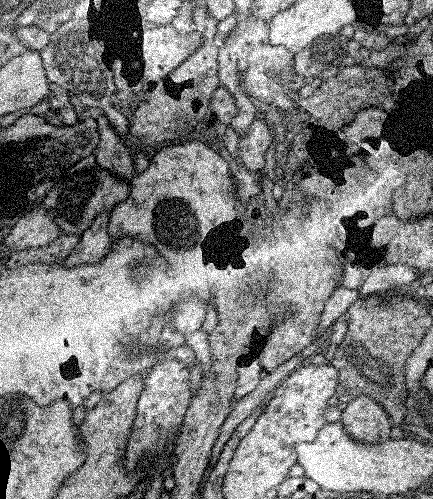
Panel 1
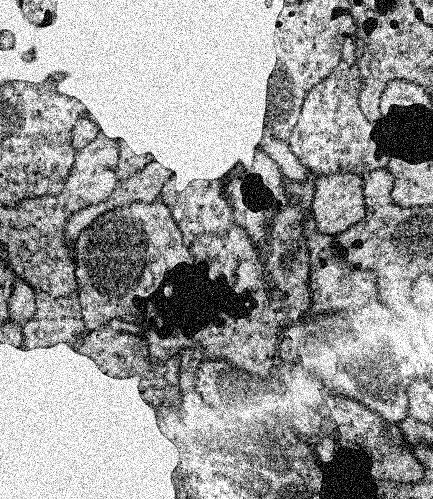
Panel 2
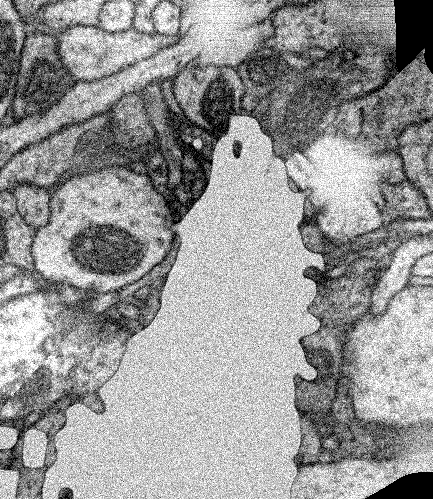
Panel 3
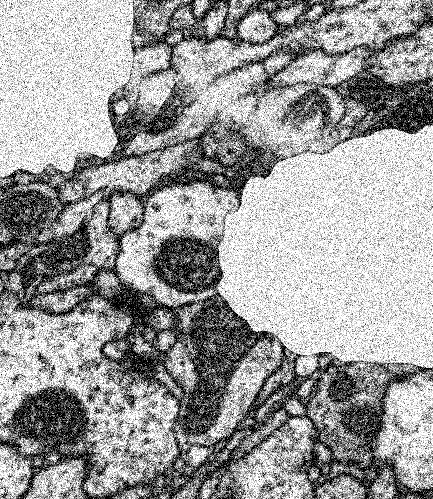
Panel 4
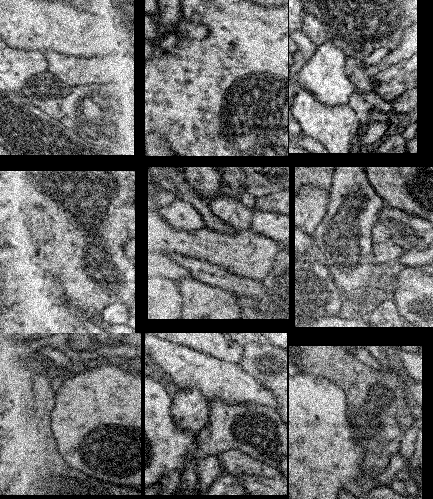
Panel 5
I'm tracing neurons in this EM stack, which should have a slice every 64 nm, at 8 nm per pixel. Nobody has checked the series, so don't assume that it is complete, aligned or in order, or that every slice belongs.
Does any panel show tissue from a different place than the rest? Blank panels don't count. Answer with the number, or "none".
2

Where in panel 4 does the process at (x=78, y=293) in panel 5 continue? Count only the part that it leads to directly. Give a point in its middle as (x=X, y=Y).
(x=226, y=348)

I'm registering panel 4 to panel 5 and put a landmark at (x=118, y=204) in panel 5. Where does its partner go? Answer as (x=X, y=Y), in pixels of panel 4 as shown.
(x=185, y=348)

